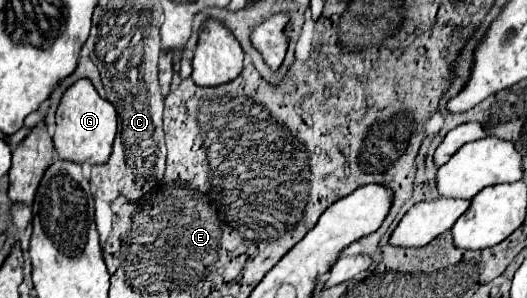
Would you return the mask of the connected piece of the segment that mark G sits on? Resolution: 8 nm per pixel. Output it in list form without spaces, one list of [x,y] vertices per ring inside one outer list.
[[[89,80],[75,82],[61,98],[57,108],[57,128],[53,136],[53,144],[57,156],[69,162],[89,162],[89,164],[105,164],[111,156],[113,140],[117,132],[117,112],[113,104],[103,100]]]

